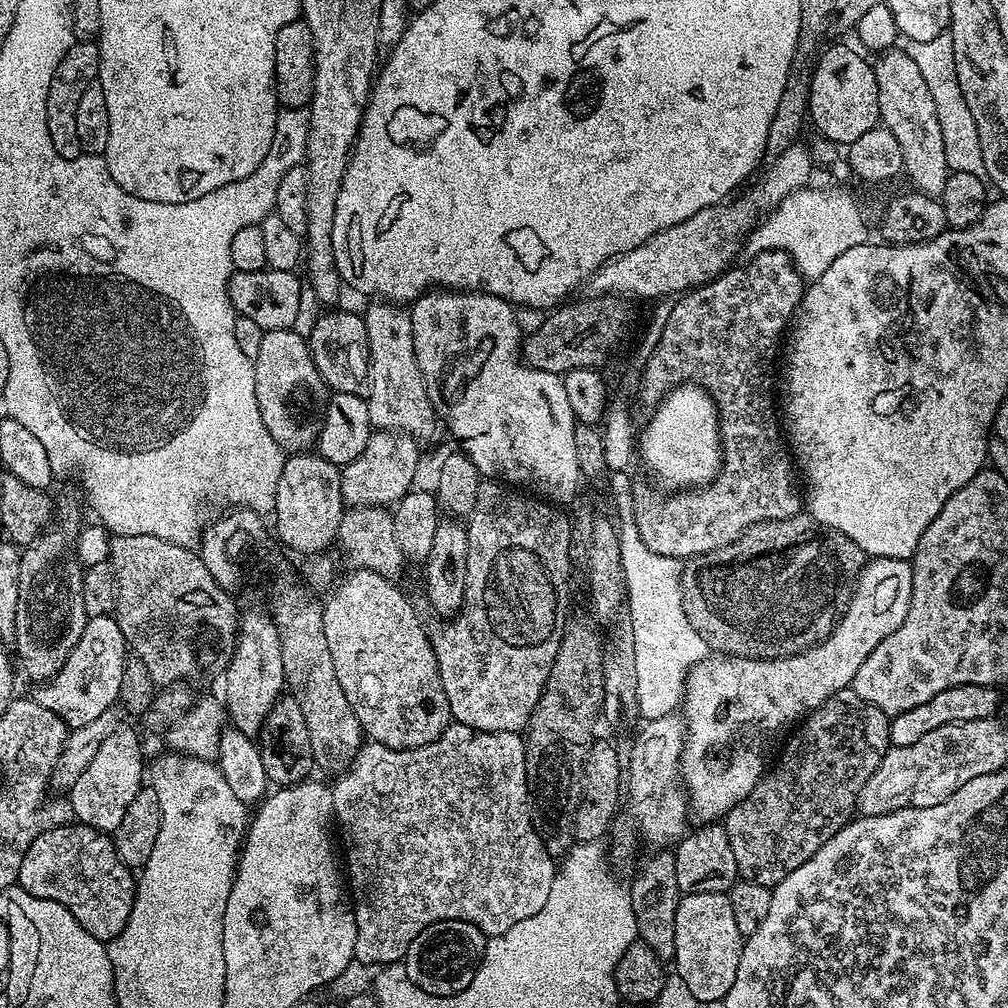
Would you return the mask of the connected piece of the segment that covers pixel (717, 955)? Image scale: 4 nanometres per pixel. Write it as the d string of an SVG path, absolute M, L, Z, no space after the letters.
M715 892L714 894L684 894L681 895L678 902L677 914L674 917L675 931L675 947L674 947L674 966L678 975L679 983L686 986L686 990L690 990L690 994L694 994L694 998L698 998L698 1002L714 1002L715 1000L723 1001L724 996L730 990L730 986L734 986L734 977L738 974L738 962L740 961L740 951L744 948L744 940L738 930L738 925L734 922L734 910L730 906L730 898L723 892Z

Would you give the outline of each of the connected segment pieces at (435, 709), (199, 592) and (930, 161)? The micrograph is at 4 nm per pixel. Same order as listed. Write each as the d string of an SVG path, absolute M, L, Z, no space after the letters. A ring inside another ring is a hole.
M358 569L346 576L327 593L322 614L326 644L334 658L338 686L342 686L350 710L354 710L360 729L371 743L394 750L426 746L453 723L429 629L424 629L423 622L416 617L415 606L404 597L402 589L395 588L398 586L393 581L370 569Z
M134 534L133 536L113 535L111 537L110 567L115 581L114 615L124 635L125 645L130 649L131 655L142 660L143 665L147 667L153 676L153 682L156 686L171 686L177 682L192 682L188 680L200 680L203 676L214 675L215 672L216 675L223 673L232 660L232 654L238 639L240 626L238 607L236 608L235 602L228 597L230 595L229 589L223 588L218 582L214 582L210 570L206 570L206 562L202 562L199 551L182 544L171 544L162 538L154 538L150 534Z
M891 48L881 51L877 55L881 56L872 64L874 78L878 82L880 124L898 138L904 163L903 175L908 176L911 187L922 195L940 198L950 169L946 162L946 144L942 142L942 130L938 126L938 110L934 110L934 100L930 98L930 91L914 60L907 51Z

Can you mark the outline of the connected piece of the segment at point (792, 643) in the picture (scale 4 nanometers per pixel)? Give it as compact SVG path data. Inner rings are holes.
M810 515L767 520L752 524L726 546L691 557L683 565L682 606L690 626L702 634L713 653L744 656L747 660L783 660L821 644L832 633L848 607L865 563L866 553L846 534L824 527Z

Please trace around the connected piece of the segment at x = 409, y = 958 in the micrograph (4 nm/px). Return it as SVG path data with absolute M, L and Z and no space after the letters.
M443 920L426 926L416 935L403 958L404 969L426 994L431 996L453 996L466 990L484 957L486 937L484 931L470 922Z

